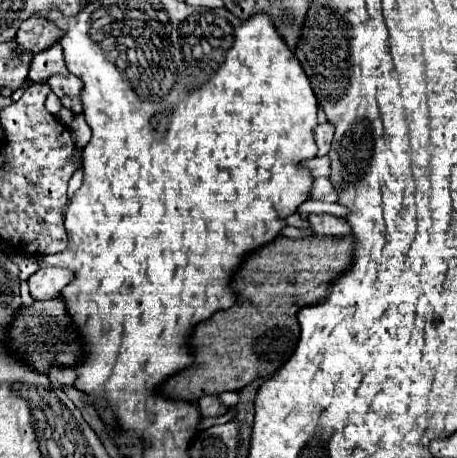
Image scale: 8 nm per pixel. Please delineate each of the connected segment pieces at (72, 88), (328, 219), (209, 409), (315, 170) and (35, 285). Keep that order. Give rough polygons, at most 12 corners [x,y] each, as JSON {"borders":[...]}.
{"borders":[[[73,73],[47,81],[63,107],[81,113],[81,79]],[[311,215],[315,237],[347,237],[351,233],[341,217]],[[201,397],[201,417],[227,413],[217,397]],[[327,157],[303,161],[311,177],[329,177]],[[41,267],[29,277],[33,299],[51,299],[73,281],[65,267]]]}

